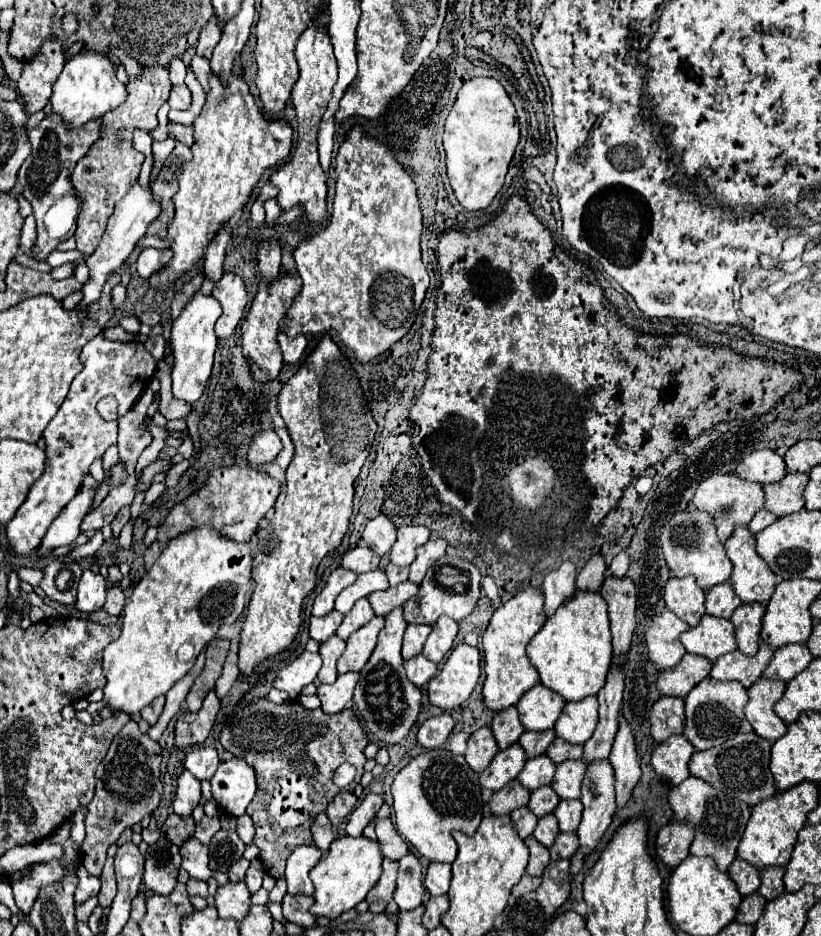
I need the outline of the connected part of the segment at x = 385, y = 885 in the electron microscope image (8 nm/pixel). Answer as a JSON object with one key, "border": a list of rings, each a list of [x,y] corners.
{"border":[[[383,858],[383,874],[381,874],[377,886],[373,886],[373,890],[369,890],[369,894],[365,898],[371,912],[385,912],[387,904],[393,900],[397,868],[399,868],[397,862]]]}

